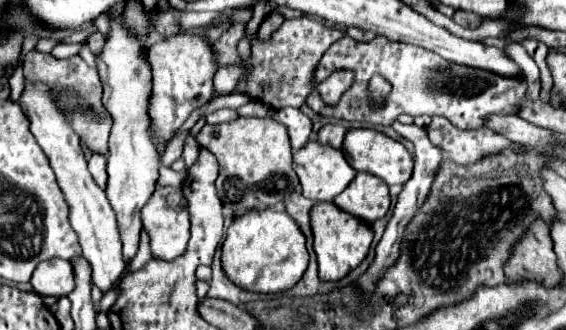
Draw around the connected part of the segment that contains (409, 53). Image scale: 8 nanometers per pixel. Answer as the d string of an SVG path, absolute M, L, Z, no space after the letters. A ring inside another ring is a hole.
M349 36L343 40L337 40L331 44L331 48L323 54L323 60L319 62L319 68L315 72L314 82L318 84L331 75L335 68L355 68L355 84L343 94L339 104L335 108L327 108L317 90L311 90L311 96L307 96L307 106L323 116L343 118L343 120L359 120L369 124L383 124L391 126L393 120L397 120L399 114L409 116L445 116L463 130L475 130L483 128L487 124L487 116L493 114L517 114L519 104L527 98L527 84L523 76L495 76L495 72L487 72L481 68L467 68L463 64L451 64L447 60L441 60L429 50L423 50L419 46L391 42L383 36L377 36L369 42L357 42ZM373 74L381 74L385 80L391 82L393 90L385 102L383 110L371 110L367 104L367 82Z

